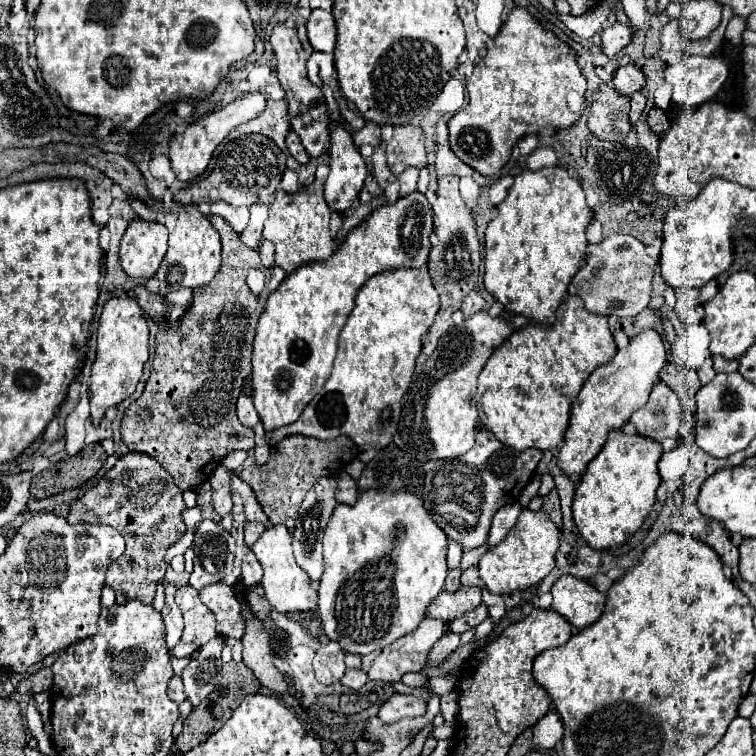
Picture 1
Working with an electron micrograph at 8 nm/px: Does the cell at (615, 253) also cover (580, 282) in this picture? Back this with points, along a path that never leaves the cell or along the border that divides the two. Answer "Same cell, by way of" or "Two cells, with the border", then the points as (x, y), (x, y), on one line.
Same cell, by way of (605, 279)

